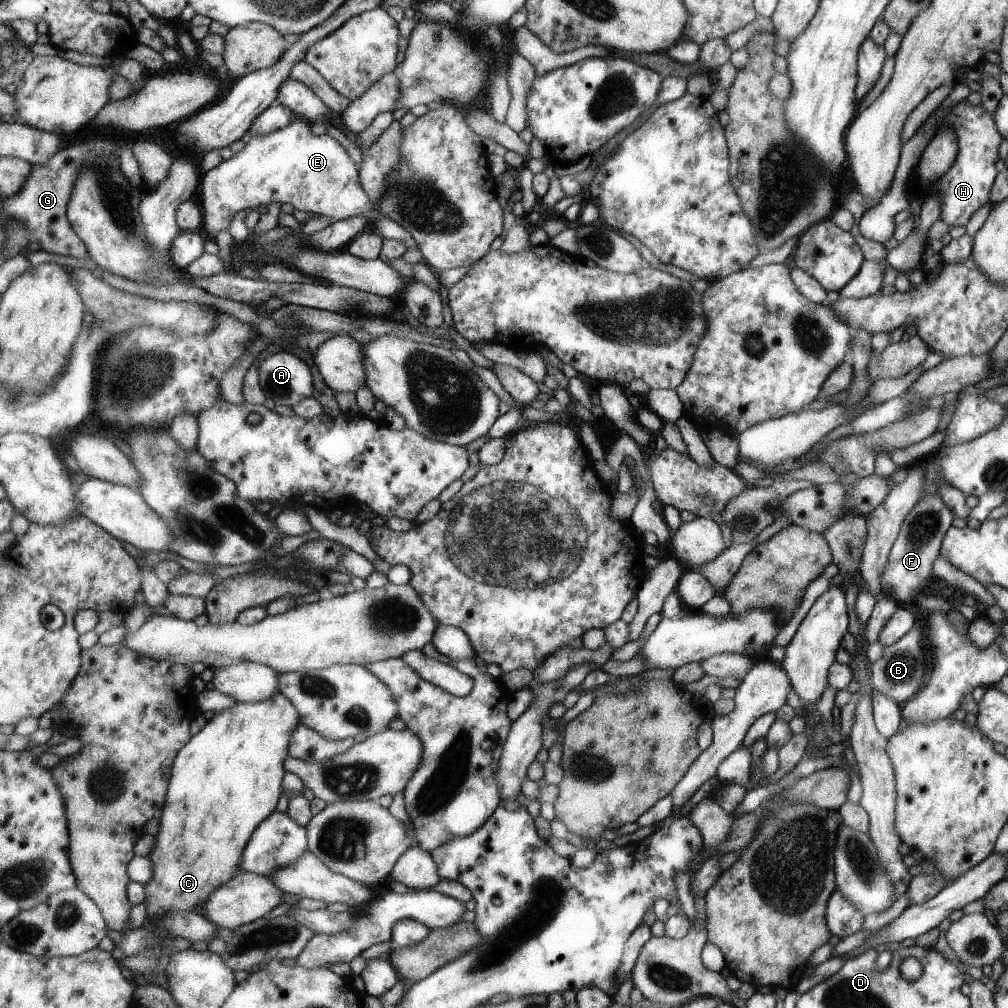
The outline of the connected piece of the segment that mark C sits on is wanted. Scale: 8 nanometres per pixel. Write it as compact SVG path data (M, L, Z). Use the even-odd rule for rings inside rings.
M278 692L266 701L238 701L222 712L208 714L206 726L180 749L168 785L167 804L159 818L156 842L149 854L153 864L152 878L143 884L146 916L140 928L153 935L160 949L166 949L177 939L160 924L169 913L198 912L219 886L239 872L243 862L242 850L263 820L276 811L276 803L283 794L284 761L290 756L291 734L300 724L299 711L294 703Z

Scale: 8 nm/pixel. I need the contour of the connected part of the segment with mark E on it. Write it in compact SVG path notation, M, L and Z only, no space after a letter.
M296 116L280 130L268 134L254 135L245 144L244 150L234 154L231 159L224 159L220 165L202 174L197 201L202 209L202 230L214 238L220 230L227 230L232 218L240 210L268 206L271 202L292 205L293 208L314 215L324 215L339 221L348 217L363 216L371 223L375 219L385 218L381 212L374 210L373 202L360 182L357 164L336 139L328 134L312 134L311 124L307 119Z

